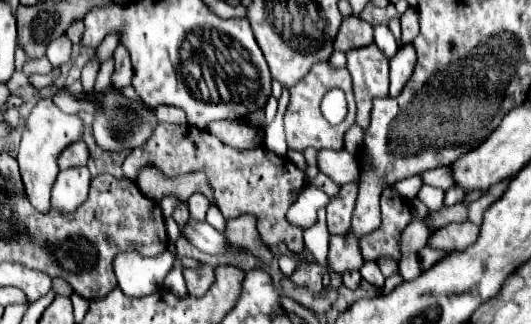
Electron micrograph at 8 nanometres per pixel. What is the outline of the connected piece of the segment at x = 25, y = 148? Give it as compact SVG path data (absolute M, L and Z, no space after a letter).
M50 97L40 99L32 113L26 119L24 131L22 131L22 143L18 149L18 165L20 165L20 175L24 181L24 193L28 197L28 201L32 203L32 207L40 213L48 213L50 211L50 191L52 185L56 181L58 175L58 157L60 153L74 141L78 141L82 135L82 123L78 115L66 115L62 113L52 101Z

